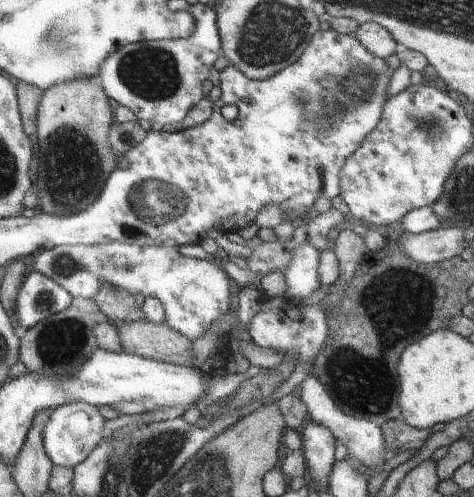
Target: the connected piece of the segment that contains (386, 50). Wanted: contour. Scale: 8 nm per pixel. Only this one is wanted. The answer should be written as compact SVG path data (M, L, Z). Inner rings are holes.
M376 22L361 23L355 35L369 52L379 58L386 58L401 48L390 31Z

